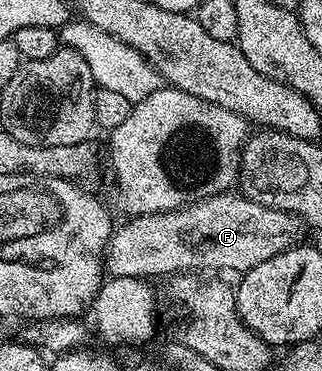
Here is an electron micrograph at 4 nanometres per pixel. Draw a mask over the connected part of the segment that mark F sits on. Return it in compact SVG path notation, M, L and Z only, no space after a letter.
M234 192L211 194L181 210L142 214L126 221L130 222L115 229L106 247L104 270L110 278L150 280L153 274L173 276L198 269L245 272L299 245L304 231L304 223L296 215L256 204Z

